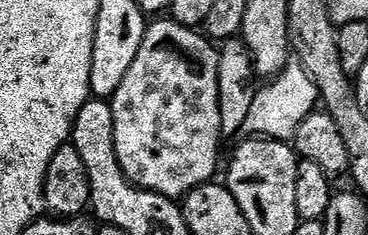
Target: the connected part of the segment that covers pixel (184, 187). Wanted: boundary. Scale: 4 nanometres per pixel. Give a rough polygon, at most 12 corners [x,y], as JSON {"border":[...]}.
{"border":[[149,22],[110,100],[129,183],[217,178],[220,52]]}

